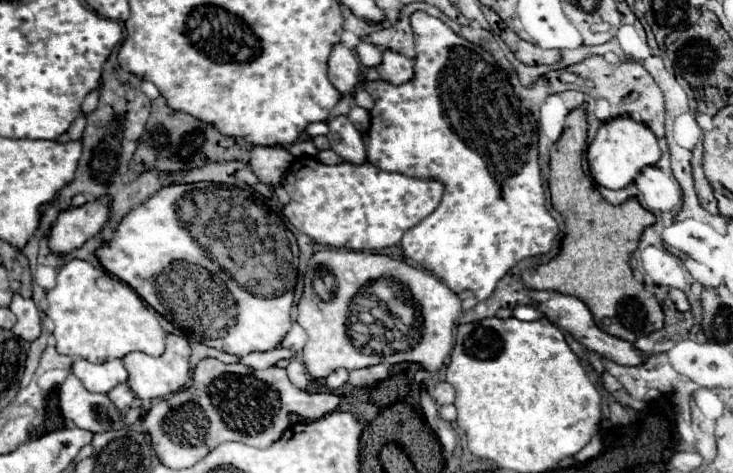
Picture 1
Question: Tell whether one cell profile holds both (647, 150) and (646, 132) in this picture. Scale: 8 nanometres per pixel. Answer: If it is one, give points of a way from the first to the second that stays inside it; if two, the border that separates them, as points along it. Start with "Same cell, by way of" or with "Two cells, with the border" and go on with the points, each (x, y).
Same cell, by way of (647, 141)

